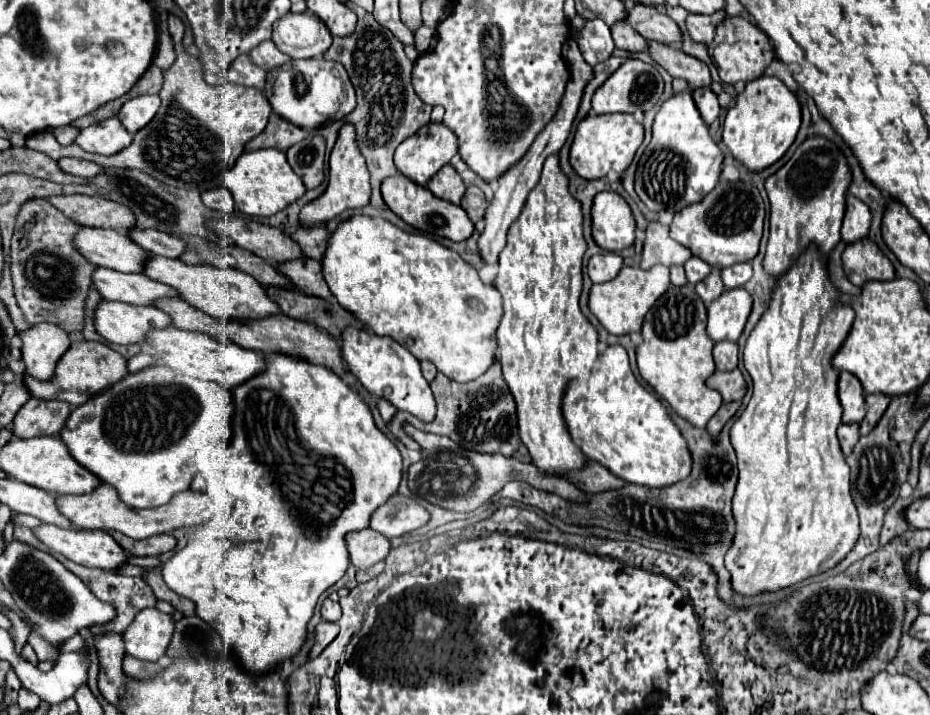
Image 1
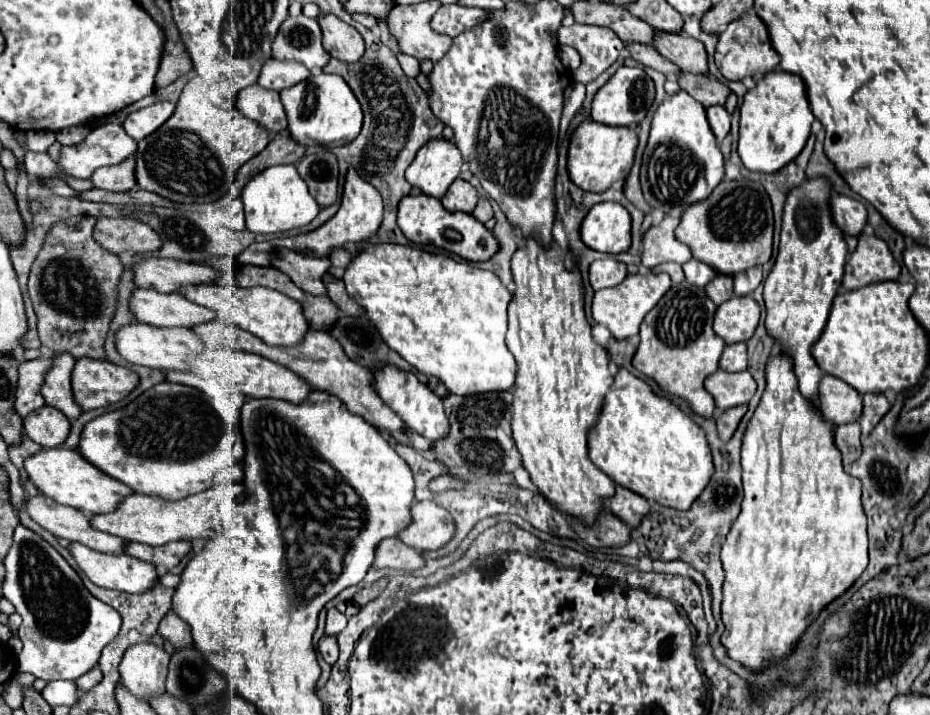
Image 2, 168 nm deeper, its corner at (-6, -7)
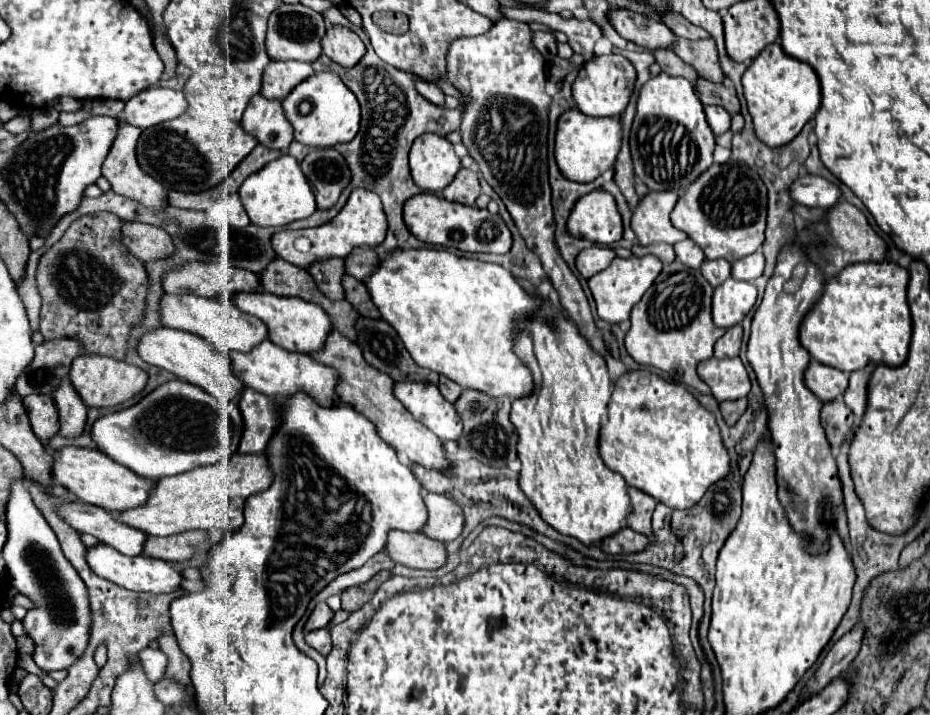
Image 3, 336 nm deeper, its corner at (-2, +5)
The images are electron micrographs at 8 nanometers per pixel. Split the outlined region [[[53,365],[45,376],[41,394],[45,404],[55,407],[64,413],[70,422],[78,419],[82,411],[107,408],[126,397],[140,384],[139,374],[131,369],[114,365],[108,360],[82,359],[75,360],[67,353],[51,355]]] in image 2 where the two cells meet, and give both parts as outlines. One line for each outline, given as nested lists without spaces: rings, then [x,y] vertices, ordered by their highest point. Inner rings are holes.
[[[67,353],[54,354],[51,358],[53,365],[45,376],[41,394],[45,398],[46,405],[55,407],[73,422],[83,411],[75,402],[72,390],[72,371],[76,360]]]
[[[84,357],[75,362],[72,371],[72,390],[75,402],[83,411],[107,408],[126,397],[140,384],[139,374],[131,369],[114,365],[108,360],[88,359]]]

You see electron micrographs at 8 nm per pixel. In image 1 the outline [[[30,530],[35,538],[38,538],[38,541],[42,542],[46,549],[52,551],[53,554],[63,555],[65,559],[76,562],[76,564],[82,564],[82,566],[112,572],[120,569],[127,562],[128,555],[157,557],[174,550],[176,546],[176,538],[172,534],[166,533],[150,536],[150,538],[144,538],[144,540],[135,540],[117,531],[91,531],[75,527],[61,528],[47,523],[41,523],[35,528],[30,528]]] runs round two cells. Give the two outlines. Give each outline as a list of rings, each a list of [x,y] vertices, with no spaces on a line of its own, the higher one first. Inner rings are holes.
[[[41,523],[30,530],[35,538],[38,538],[38,541],[42,542],[53,554],[63,555],[65,559],[82,564],[82,566],[114,572],[120,569],[128,559],[125,549],[108,534],[108,531],[91,531],[75,527],[61,528],[47,523]]]
[[[108,531],[108,534],[125,549],[127,555],[157,557],[174,550],[176,546],[176,538],[172,534],[163,533],[144,540],[128,538],[117,531]]]

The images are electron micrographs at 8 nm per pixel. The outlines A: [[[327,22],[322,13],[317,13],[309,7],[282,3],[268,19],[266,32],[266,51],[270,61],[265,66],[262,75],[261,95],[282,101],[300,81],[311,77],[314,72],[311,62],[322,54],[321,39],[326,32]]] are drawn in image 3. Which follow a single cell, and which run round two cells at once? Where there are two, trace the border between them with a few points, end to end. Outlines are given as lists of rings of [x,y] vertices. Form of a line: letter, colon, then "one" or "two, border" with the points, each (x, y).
A: two, border (270, 59), (295, 59), (310, 63)

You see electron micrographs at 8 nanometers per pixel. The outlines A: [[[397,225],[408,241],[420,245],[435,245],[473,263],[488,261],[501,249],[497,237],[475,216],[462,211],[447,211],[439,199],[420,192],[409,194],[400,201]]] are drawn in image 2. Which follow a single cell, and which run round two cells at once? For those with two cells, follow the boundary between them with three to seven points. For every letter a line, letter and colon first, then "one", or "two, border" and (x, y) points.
A: one

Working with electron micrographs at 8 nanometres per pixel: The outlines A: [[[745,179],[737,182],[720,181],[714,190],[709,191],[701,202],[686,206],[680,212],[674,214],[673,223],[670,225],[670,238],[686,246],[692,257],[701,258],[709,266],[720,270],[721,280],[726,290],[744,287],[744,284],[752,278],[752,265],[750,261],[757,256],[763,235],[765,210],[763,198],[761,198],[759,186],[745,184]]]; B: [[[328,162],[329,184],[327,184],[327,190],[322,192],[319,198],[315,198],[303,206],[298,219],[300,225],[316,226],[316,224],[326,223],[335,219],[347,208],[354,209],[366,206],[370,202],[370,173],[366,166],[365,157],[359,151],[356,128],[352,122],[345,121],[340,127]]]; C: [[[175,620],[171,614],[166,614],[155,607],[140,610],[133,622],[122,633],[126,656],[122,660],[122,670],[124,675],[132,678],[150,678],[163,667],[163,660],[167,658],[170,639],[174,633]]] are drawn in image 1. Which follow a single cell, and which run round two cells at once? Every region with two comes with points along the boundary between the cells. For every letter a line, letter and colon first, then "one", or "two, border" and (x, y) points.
A: two, border (749, 262), (733, 263), (720, 271)
B: one
C: two, border (126, 654), (128, 653), (141, 660), (162, 660)

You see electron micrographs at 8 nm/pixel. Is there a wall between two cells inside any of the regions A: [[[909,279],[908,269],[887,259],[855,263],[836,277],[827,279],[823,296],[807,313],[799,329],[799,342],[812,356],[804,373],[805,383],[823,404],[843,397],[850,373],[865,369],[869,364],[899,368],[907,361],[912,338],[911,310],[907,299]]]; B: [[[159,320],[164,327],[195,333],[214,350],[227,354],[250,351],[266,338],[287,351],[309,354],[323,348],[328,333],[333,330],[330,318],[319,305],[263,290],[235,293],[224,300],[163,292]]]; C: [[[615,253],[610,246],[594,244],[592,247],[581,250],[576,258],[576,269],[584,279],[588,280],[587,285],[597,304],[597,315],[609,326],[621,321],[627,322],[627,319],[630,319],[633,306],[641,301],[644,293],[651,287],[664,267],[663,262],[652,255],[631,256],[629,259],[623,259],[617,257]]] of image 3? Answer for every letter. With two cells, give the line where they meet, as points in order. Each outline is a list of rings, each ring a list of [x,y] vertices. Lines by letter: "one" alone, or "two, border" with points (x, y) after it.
A: two, border (812, 360), (814, 359), (828, 366), (843, 370), (848, 375)
B: two, border (230, 298), (240, 310), (253, 314), (262, 322), (266, 327), (267, 337)
C: two, border (616, 256), (601, 272), (594, 274), (588, 280)

